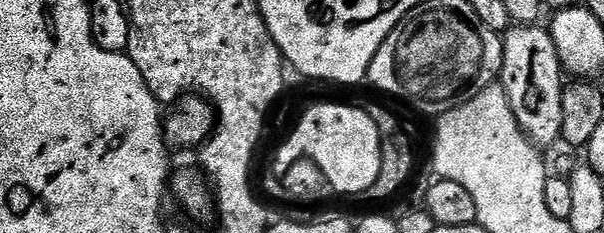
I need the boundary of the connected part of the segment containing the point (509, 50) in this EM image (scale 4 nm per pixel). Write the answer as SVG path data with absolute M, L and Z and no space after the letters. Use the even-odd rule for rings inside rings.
M543 25L529 27L512 26L502 36L503 41L503 73L501 86L509 97L509 105L513 109L513 117L517 117L519 128L524 131L532 143L546 149L560 142L562 133L562 95L565 88L565 72L559 63L559 54L555 48L555 36Z

